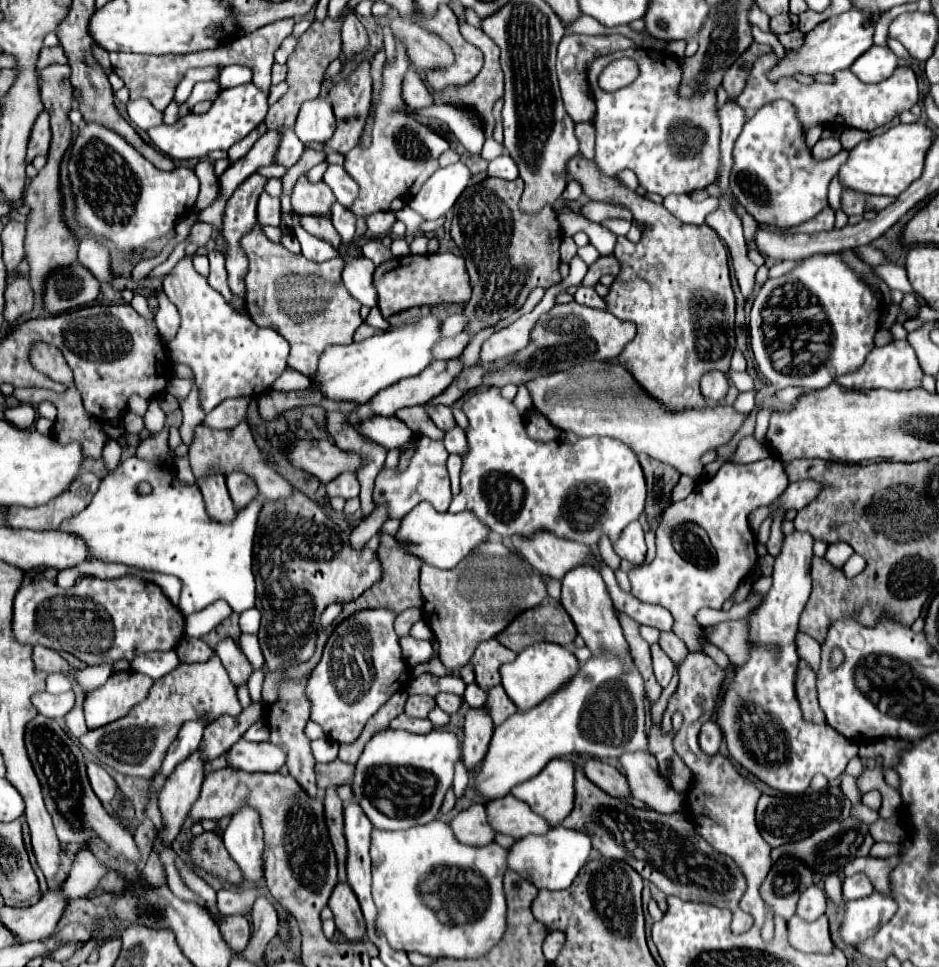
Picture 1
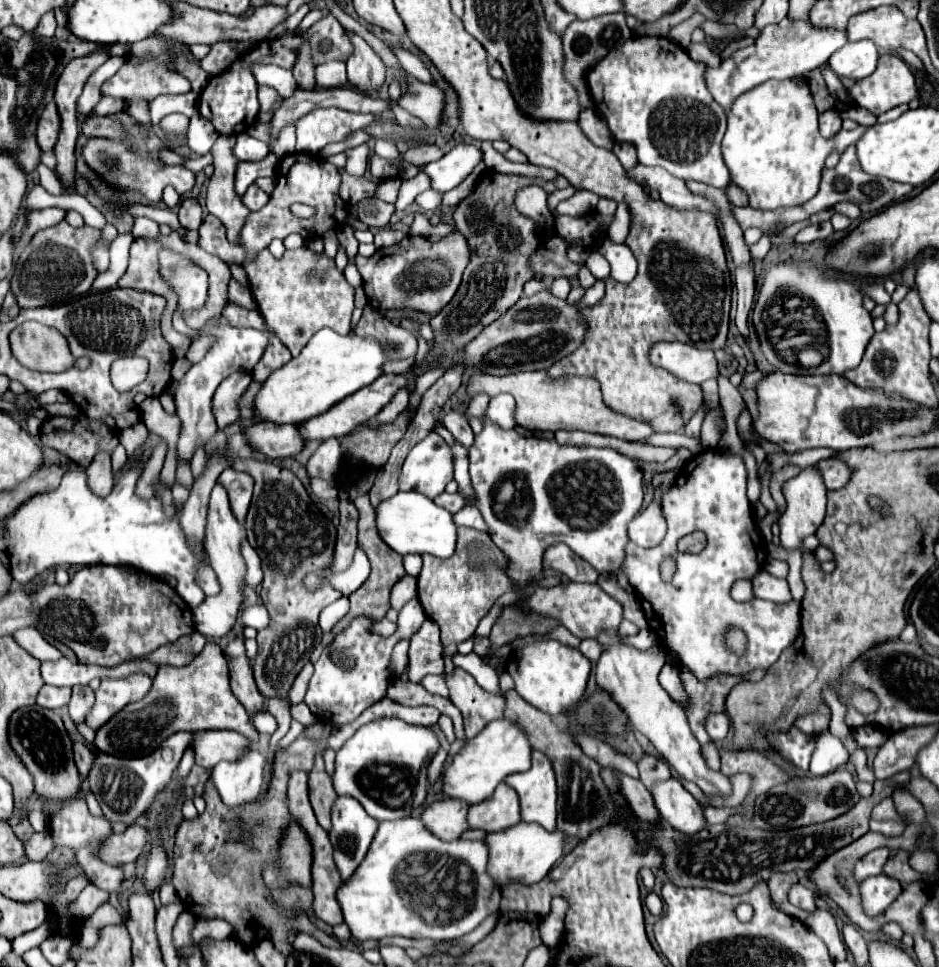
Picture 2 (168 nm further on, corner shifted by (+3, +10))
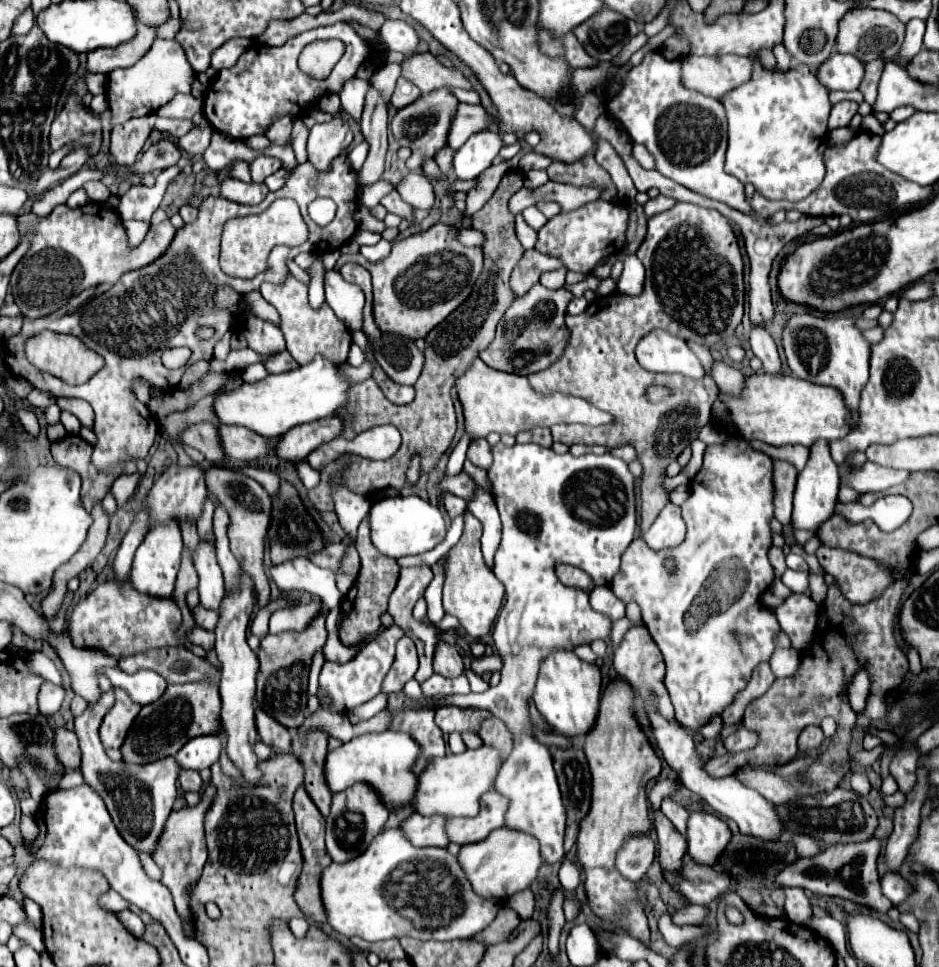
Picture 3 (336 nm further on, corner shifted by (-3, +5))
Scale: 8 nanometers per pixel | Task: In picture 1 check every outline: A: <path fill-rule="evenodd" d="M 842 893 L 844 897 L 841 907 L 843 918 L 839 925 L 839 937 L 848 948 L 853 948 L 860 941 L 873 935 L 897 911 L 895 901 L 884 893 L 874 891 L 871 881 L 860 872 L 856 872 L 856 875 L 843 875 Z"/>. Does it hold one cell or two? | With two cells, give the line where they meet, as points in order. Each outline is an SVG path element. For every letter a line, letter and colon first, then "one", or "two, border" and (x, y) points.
A: two, border (874, 891), (862, 898), (846, 899), (844, 901)

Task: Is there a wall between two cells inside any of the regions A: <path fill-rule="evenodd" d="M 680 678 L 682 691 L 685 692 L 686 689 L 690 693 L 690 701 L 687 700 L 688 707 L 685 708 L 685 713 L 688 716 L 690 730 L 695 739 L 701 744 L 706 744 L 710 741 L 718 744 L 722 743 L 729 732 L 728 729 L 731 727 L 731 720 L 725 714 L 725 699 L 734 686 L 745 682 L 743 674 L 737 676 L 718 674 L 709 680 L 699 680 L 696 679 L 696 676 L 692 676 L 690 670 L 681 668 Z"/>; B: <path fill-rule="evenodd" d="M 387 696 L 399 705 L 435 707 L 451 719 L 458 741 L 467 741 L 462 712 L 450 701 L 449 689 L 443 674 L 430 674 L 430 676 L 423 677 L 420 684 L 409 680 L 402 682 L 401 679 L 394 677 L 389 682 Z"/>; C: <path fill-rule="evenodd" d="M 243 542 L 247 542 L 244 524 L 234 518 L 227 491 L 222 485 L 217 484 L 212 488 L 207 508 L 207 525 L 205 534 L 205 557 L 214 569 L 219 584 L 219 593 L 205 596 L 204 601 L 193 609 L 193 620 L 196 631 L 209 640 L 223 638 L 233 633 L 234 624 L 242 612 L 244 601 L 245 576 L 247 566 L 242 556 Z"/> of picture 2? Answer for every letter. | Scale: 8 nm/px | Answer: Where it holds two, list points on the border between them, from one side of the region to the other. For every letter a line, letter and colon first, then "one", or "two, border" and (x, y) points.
A: two, border (724, 712), (717, 711), (711, 713), (704, 721), (707, 735), (711, 740)
B: two, border (420, 684), (428, 691), (448, 698)
C: one

